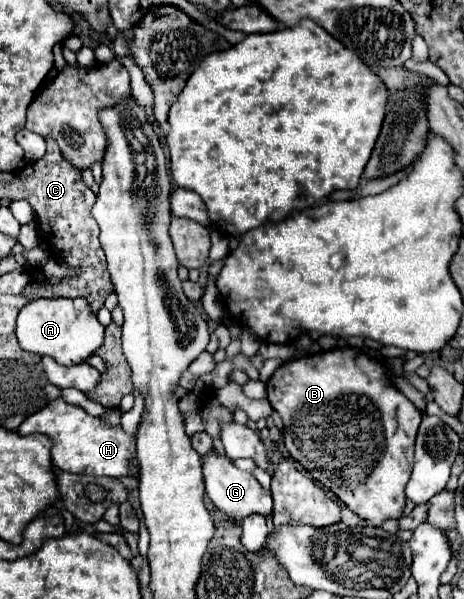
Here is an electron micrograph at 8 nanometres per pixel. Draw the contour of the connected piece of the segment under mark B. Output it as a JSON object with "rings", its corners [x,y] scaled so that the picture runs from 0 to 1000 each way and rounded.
{"rings":[[[759,578],[716,581],[716,584],[681,588],[672,594],[651,594],[651,598],[612,604],[586,624],[586,631],[573,638],[573,648],[578,648],[578,671],[586,674],[586,681],[612,701],[612,718],[608,721],[612,721],[612,745],[616,745],[616,751],[625,755],[625,761],[638,771],[647,771],[677,795],[677,801],[685,801],[690,808],[698,808],[703,815],[711,815],[763,858],[772,858],[776,865],[784,865],[802,878],[823,878],[841,865],[862,868],[862,861],[871,855],[871,845],[875,845],[871,815],[875,815],[875,805],[879,805],[884,788],[888,788],[888,778],[892,778],[892,735],[897,735],[897,721],[901,721],[901,711],[905,711],[905,701],[909,701],[909,688],[862,651],[849,648],[845,634],[836,631],[836,614],[819,601],[797,598],[793,591],[784,591],[780,584],[759,581]]]}

